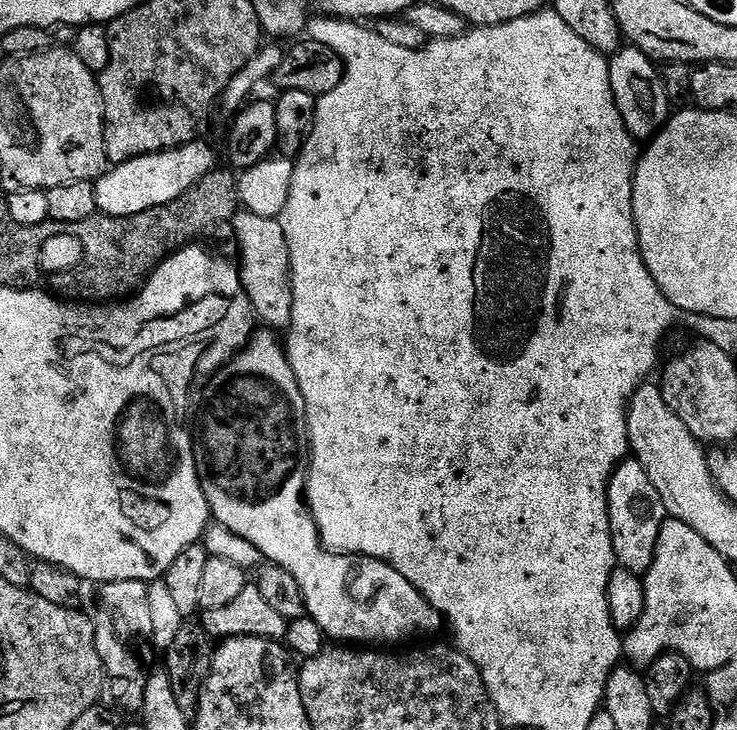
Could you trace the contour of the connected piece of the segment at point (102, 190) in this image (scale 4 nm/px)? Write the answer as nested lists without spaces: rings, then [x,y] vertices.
[[[197,138],[180,148],[171,148],[169,152],[136,156],[124,164],[109,167],[94,184],[97,209],[105,216],[133,216],[154,206],[174,202],[174,198],[186,194],[190,186],[194,186],[217,167],[211,146],[202,141],[203,139]]]

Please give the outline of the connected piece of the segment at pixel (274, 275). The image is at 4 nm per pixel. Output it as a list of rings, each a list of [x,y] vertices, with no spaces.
[[[237,211],[234,240],[240,243],[240,280],[252,303],[259,323],[272,330],[286,330],[292,324],[292,259],[286,242],[283,223],[274,217]]]

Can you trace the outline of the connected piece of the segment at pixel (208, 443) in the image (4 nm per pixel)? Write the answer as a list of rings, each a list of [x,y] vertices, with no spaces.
[[[257,330],[253,332],[252,339],[232,359],[229,364],[215,373],[216,379],[216,397],[213,398],[212,404],[204,408],[204,413],[200,416],[200,424],[204,429],[198,432],[198,467],[200,470],[200,481],[204,487],[204,493],[208,499],[208,509],[210,516],[215,523],[222,525],[226,530],[238,534],[240,538],[246,538],[260,551],[261,557],[269,564],[276,564],[282,570],[294,574],[294,579],[298,581],[298,586],[302,586],[304,591],[304,601],[308,607],[307,615],[311,616],[318,626],[322,626],[325,637],[332,642],[343,642],[348,646],[404,646],[407,640],[416,640],[419,636],[432,636],[442,628],[442,617],[439,612],[426,602],[414,585],[406,582],[394,566],[390,566],[381,560],[375,560],[369,556],[350,556],[347,554],[337,554],[327,551],[323,541],[320,540],[320,531],[316,525],[316,520],[308,510],[308,501],[306,499],[306,489],[308,487],[308,466],[310,463],[310,445],[308,442],[308,415],[306,414],[306,402],[302,398],[302,390],[298,386],[298,378],[294,378],[292,363],[288,361],[288,353],[285,345],[282,343],[275,331]]]

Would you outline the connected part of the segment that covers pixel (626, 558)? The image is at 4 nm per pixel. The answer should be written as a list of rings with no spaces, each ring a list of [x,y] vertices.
[[[626,458],[612,472],[608,483],[608,513],[617,565],[638,577],[647,576],[656,547],[660,545],[658,534],[666,531],[664,520],[669,519],[669,514],[662,502],[662,494],[654,490],[654,482],[650,482],[650,474],[646,474],[640,460]]]

